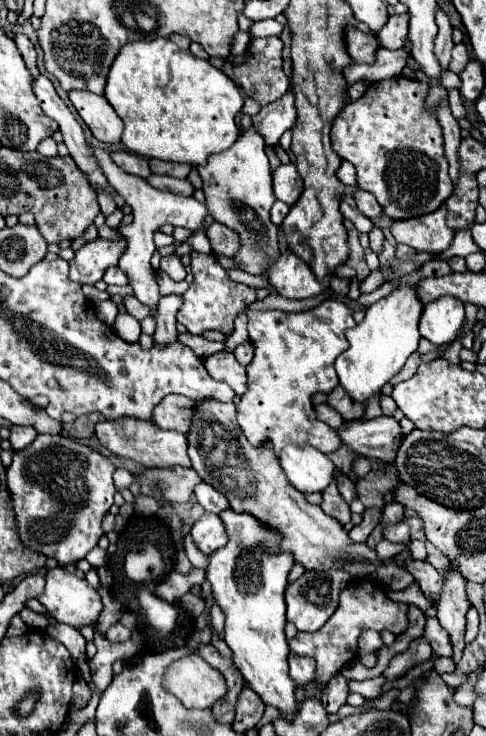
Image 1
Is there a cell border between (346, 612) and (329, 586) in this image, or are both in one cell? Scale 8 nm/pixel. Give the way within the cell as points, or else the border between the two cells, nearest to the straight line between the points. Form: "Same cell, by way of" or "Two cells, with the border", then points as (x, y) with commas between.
Two cells, with the border (299, 632), (315, 632), (321, 629), (337, 610), (339, 595), (342, 594), (343, 589), (346, 589), (353, 582)

